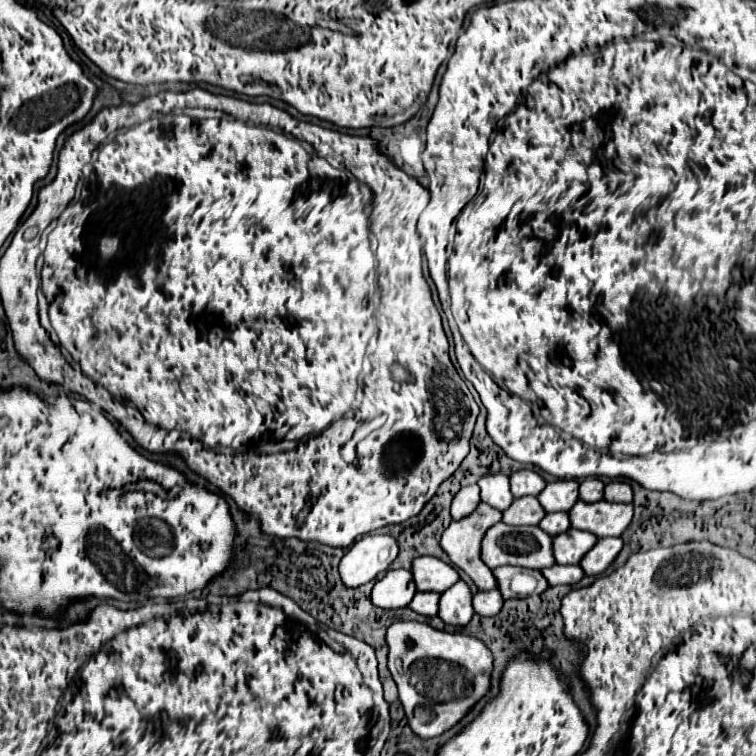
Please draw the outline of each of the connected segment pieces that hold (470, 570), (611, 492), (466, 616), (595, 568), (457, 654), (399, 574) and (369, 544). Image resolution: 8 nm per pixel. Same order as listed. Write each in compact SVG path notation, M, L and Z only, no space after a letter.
M479 503L477 509L475 509L471 515L463 517L463 519L459 519L459 521L451 521L449 527L443 531L441 541L439 541L441 547L443 547L443 551L449 555L451 563L453 563L455 567L463 569L463 571L473 579L473 583L475 583L481 591L497 589L497 581L493 581L491 569L481 561L481 555L479 555L479 553L481 553L481 539L483 539L483 533L485 533L491 525L495 525L497 521L501 521L501 511L493 509L491 505Z
M613 481L605 487L605 501L615 501L615 503L631 503L633 501L633 491L629 483L623 481Z
M457 581L453 587L449 587L445 593L441 593L437 615L447 625L467 625L473 617L471 597L473 595L471 595L467 583Z
M609 537L609 539L597 539L597 543L593 545L593 549L589 553L585 553L585 557L581 559L579 567L587 573L603 573L613 559L619 555L623 547L623 541L619 537Z
M419 621L389 625L387 667L399 689L399 701L415 735L429 739L451 729L489 689L491 651L475 637L445 633Z
M405 569L387 571L371 591L371 603L379 609L399 609L407 607L415 595L415 585L411 573Z
M365 535L355 541L339 563L339 575L345 587L361 587L387 571L397 557L399 547L391 535Z

